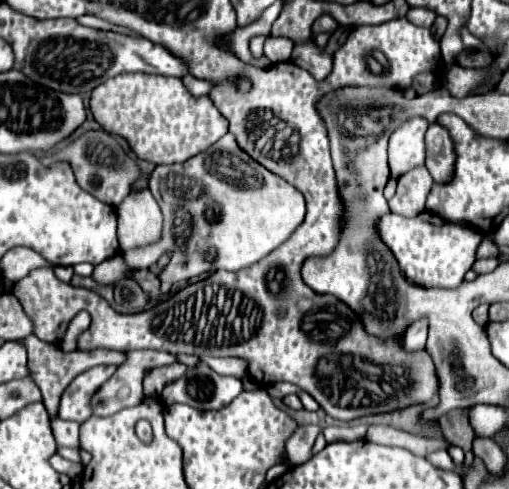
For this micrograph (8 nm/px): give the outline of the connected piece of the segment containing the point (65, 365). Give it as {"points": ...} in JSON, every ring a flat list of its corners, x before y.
{"points":[[29,336,27,340,23,340,23,344,27,344,27,354,29,354,29,376,39,386,49,416,57,414,57,406,59,406,59,398,61,398,63,390,67,388,67,384,79,372,83,372,87,368,93,368,97,364,115,364,115,366,121,366,127,360,125,352,113,352,113,350,101,350,101,348,99,350,89,350,89,352,83,352,83,350,63,352,57,344,47,344,47,342,39,340,37,336]]}

